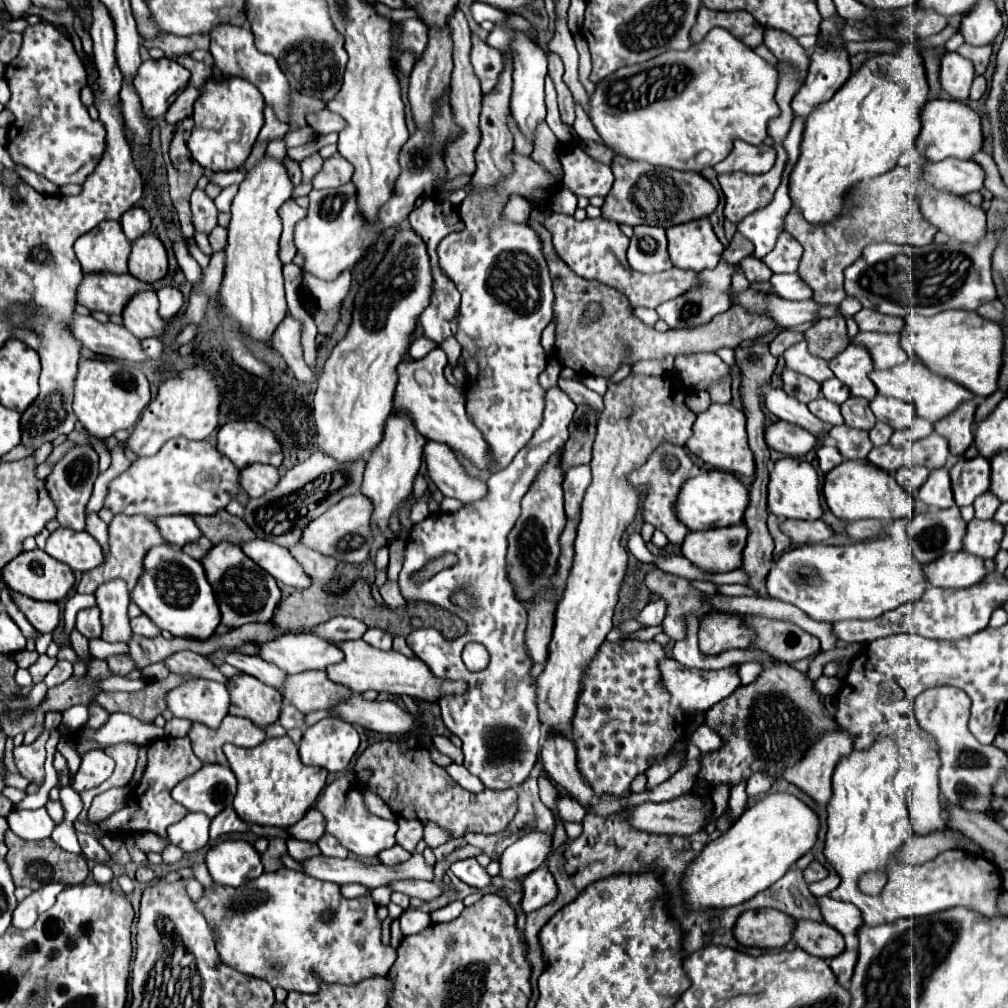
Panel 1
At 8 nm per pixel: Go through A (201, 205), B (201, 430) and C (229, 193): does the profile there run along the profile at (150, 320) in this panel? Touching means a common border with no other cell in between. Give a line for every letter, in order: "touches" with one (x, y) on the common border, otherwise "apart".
A: apart
B: apart
C: apart

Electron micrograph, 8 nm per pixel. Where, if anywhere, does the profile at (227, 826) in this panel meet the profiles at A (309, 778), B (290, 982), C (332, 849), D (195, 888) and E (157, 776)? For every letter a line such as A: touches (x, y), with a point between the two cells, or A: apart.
A: touches (239, 816)
B: apart
C: apart
D: apart
E: apart

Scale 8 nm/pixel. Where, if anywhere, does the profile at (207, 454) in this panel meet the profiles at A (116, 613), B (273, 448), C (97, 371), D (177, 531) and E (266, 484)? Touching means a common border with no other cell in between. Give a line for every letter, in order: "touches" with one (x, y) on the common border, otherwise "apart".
A: apart
B: touches (227, 458)
C: apart
D: touches (172, 514)
E: touches (238, 479)

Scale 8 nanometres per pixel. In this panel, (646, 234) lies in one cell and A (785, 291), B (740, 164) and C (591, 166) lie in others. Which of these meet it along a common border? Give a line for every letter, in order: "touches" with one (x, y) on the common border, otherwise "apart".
A: apart
B: apart
C: apart

